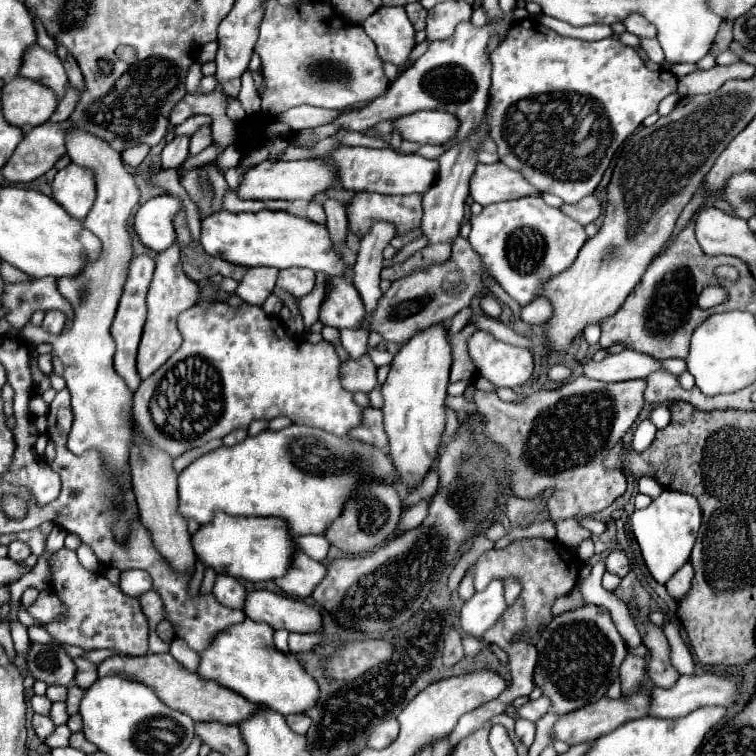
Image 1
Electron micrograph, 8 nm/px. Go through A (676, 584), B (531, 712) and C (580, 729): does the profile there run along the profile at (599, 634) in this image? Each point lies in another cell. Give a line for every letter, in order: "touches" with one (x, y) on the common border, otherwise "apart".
A: apart
B: touches (549, 702)
C: touches (582, 707)

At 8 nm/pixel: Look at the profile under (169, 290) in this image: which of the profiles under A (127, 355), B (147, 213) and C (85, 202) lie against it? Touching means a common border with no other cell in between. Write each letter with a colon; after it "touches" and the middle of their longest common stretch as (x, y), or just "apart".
A: touches (144, 321)
B: touches (167, 248)
C: apart

